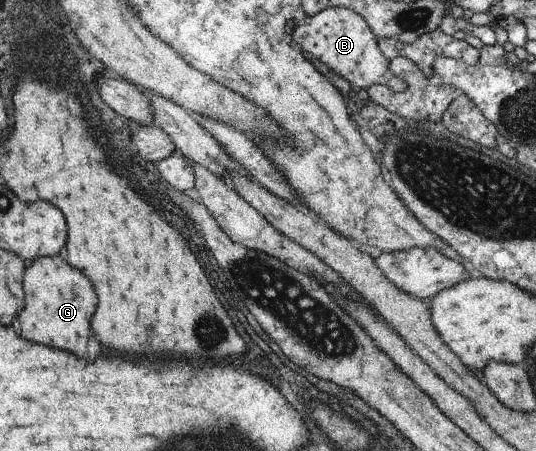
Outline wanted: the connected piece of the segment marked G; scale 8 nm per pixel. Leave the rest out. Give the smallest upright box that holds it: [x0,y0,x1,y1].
[17,255,97,357]

